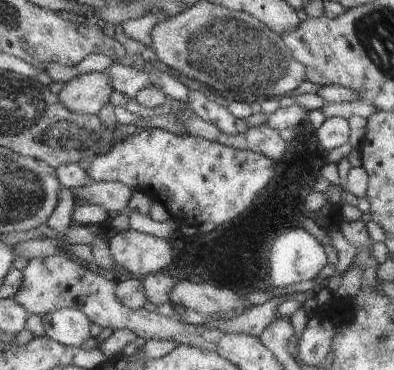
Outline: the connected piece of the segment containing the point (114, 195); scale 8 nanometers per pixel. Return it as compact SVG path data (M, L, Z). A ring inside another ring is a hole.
M95 179L90 184L72 188L76 202L79 197L88 204L101 206L111 215L128 211L134 190L121 181L101 182Z

